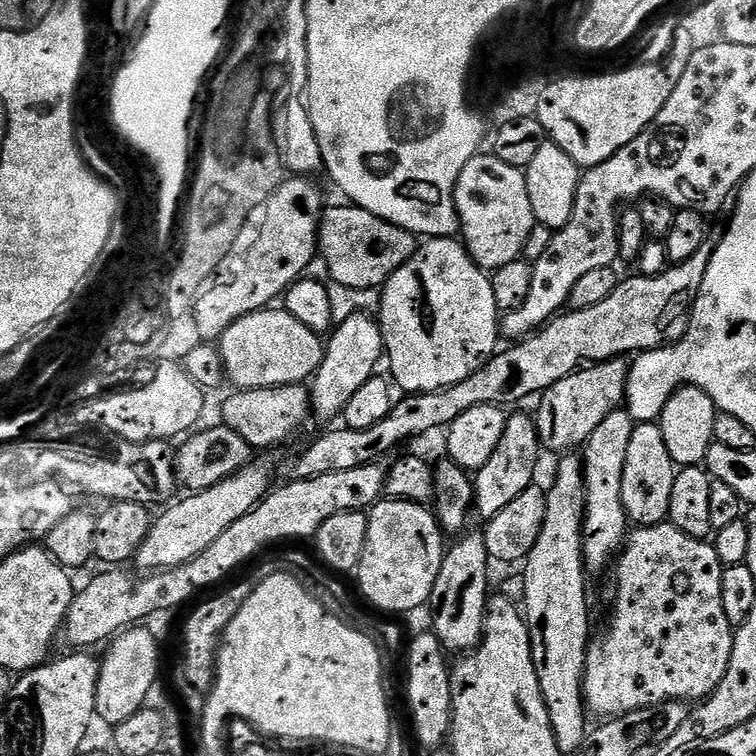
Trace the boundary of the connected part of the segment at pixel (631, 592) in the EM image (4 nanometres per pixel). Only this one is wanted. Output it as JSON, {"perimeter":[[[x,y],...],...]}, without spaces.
{"perimeter":[[[665,522],[637,527],[629,535],[618,559],[614,564],[616,572],[616,601],[612,604],[612,621],[608,624],[604,636],[591,641],[588,646],[588,657],[584,667],[584,702],[589,713],[600,718],[615,718],[624,716],[628,712],[636,712],[640,708],[649,708],[667,700],[683,700],[685,702],[703,702],[711,696],[713,690],[726,678],[726,670],[730,666],[730,654],[734,646],[734,626],[726,618],[726,610],[722,608],[722,578],[725,565],[718,558],[715,543],[707,539],[699,540],[682,530],[678,530],[672,523]]]}

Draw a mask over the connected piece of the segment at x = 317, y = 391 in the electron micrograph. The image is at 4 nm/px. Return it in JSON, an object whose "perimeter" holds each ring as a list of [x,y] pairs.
{"perimeter":[[[369,313],[352,315],[348,320],[339,323],[329,335],[323,362],[310,380],[312,412],[315,415],[320,415],[324,420],[332,420],[335,416],[337,419],[343,413],[344,407],[352,401],[354,394],[358,394],[358,390],[362,390],[362,386],[366,386],[366,382],[371,376],[377,375],[378,368],[376,366],[379,362],[381,364],[384,353],[384,339],[382,338],[380,325]]]}

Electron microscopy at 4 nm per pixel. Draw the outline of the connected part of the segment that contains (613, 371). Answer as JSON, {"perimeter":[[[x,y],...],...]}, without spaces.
{"perimeter":[[[624,358],[602,360],[554,382],[554,386],[550,386],[539,397],[540,405],[534,411],[541,445],[545,449],[553,448],[556,454],[564,454],[587,444],[590,434],[598,430],[602,418],[617,411],[625,403],[624,391],[628,385],[629,367],[629,361]]]}

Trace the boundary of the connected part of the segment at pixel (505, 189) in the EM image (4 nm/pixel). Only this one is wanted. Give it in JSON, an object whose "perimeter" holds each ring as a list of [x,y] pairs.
{"perimeter":[[[477,154],[462,170],[456,183],[456,217],[460,219],[459,235],[472,261],[482,269],[495,270],[524,255],[526,238],[535,226],[526,194],[526,178],[521,169],[506,166],[495,154]]]}

